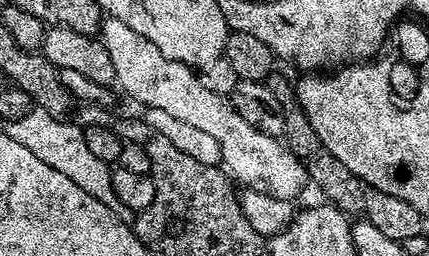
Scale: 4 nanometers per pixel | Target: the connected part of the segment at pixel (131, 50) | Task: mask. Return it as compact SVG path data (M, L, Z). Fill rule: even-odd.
M114 16L102 19L99 39L115 65L116 87L122 88L131 99L138 100L145 108L164 110L166 114L172 114L183 122L191 122L191 126L213 135L215 142L219 142L224 171L238 185L241 183L241 186L260 189L276 199L290 201L300 194L301 187L306 187L306 165L302 161L300 164L281 145L278 137L268 136L255 130L255 126L250 126L236 112L235 106L231 106L228 96L207 90L200 75L189 65L167 58L159 46L147 42L143 34L135 34L131 26L123 26L123 22Z

